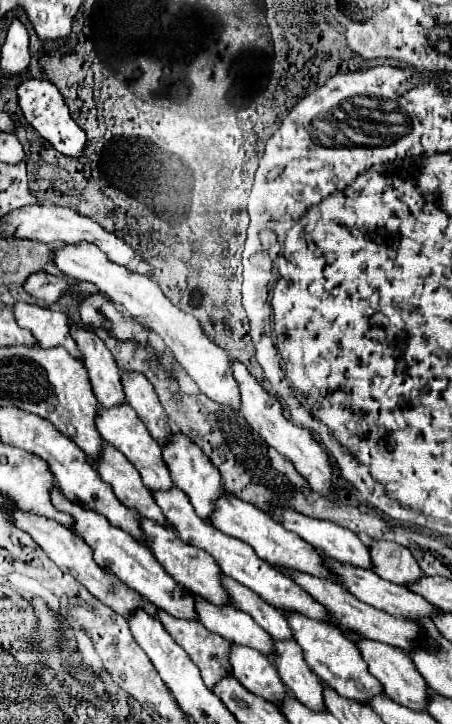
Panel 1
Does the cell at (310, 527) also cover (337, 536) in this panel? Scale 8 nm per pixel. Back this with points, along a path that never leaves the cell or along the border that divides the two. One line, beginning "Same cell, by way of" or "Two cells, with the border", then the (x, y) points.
Same cell, by way of (324, 532)

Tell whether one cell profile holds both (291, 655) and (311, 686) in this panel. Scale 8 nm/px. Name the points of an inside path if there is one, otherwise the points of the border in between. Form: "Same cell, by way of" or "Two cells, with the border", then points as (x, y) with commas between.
Same cell, by way of (310, 682)

